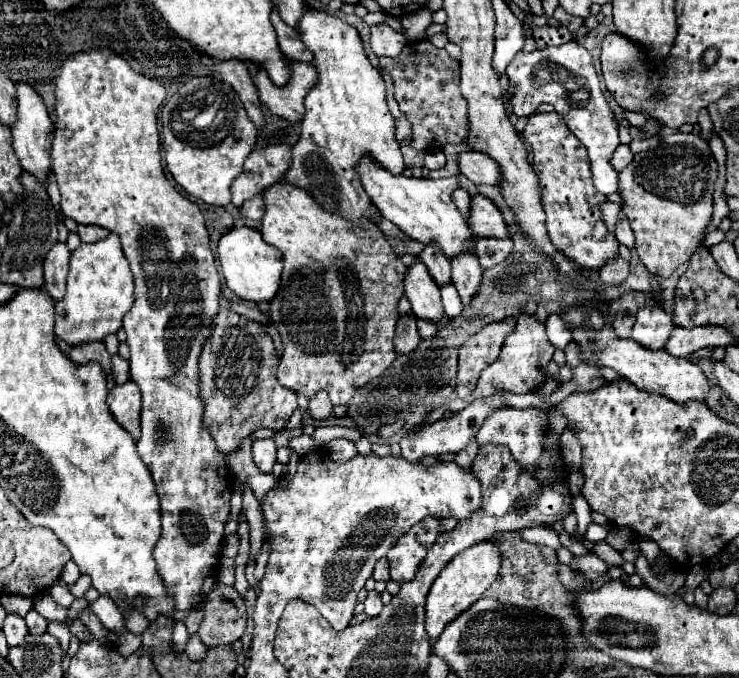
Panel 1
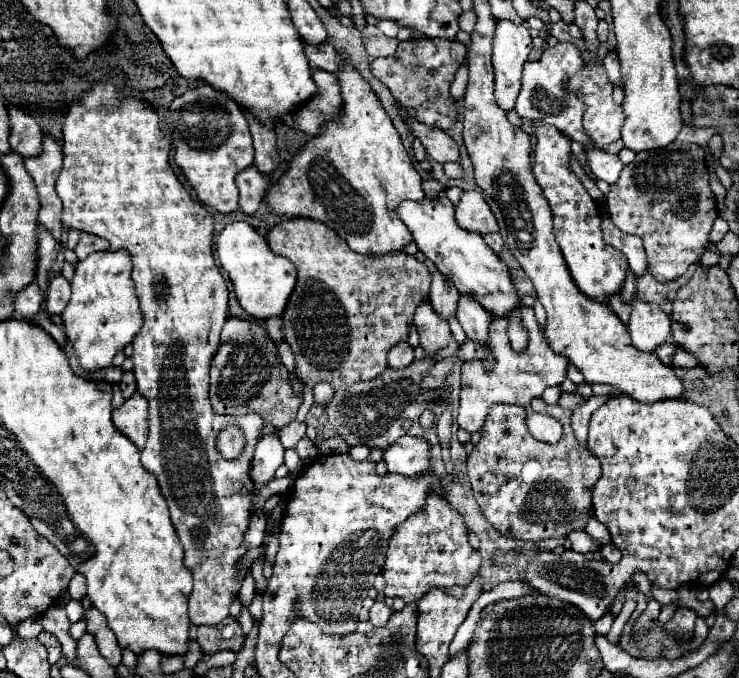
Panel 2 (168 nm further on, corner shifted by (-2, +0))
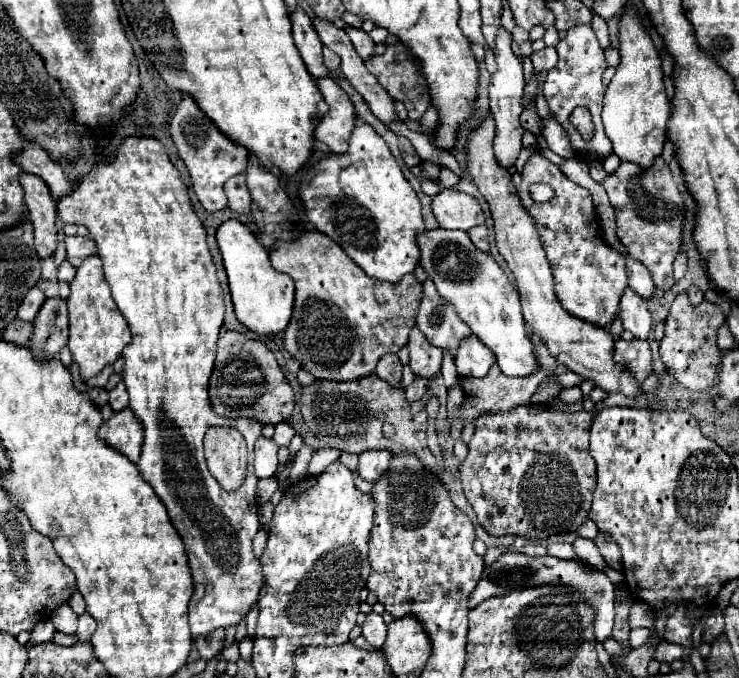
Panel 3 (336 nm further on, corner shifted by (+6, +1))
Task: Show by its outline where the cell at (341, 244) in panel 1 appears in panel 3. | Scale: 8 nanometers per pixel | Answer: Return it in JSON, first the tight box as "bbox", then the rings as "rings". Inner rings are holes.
{"bbox":[270,230,422,380],"rings":[[[306,230],[302,232],[298,238],[294,240],[276,240],[276,248],[270,250],[270,262],[272,266],[278,270],[278,272],[284,272],[288,276],[292,276],[294,284],[296,284],[296,300],[294,300],[294,310],[292,310],[292,318],[288,322],[288,328],[284,330],[284,348],[300,362],[300,366],[310,372],[314,378],[318,380],[356,380],[356,378],[362,378],[362,376],[368,376],[368,374],[374,374],[376,370],[376,364],[378,360],[388,354],[388,352],[398,352],[406,342],[408,342],[408,334],[412,330],[412,326],[416,324],[416,314],[418,314],[418,308],[420,308],[420,298],[422,298],[422,284],[416,280],[414,274],[406,274],[400,282],[396,284],[390,284],[390,282],[384,282],[384,280],[376,280],[376,278],[370,278],[356,262],[352,262],[346,252],[340,248],[340,244],[336,244],[332,238],[324,236],[322,232],[318,230]]]}

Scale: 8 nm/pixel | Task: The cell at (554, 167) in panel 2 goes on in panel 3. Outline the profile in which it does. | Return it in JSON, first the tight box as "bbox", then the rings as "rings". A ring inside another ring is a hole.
{"bbox":[518,152,628,328],"rings":[[[534,152],[524,164],[518,194],[530,216],[534,216],[538,222],[540,238],[554,274],[554,290],[564,310],[568,310],[576,318],[590,320],[592,324],[606,328],[618,314],[618,302],[624,288],[628,286],[628,280],[624,256],[602,240],[590,192],[574,184],[556,164],[546,160],[540,152]],[[532,184],[548,184],[554,190],[554,198],[548,202],[534,202],[530,196]]]}

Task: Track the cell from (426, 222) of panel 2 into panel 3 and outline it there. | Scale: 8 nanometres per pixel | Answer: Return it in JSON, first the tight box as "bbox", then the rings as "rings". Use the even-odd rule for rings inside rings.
{"bbox":[418,230,536,376],"rings":[[[424,230],[418,234],[418,246],[420,264],[428,272],[428,278],[436,284],[438,294],[450,302],[472,332],[488,344],[488,348],[492,348],[500,370],[508,376],[532,374],[536,370],[536,358],[532,352],[534,346],[524,330],[518,292],[512,288],[498,262],[488,252],[478,250],[464,230]]]}

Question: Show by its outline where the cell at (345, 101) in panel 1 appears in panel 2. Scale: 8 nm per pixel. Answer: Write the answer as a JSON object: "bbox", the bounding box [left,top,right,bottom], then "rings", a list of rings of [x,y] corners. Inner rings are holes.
{"bbox":[266,63,424,253],"rings":[[[340,63],[338,81],[344,99],[342,117],[306,143],[280,181],[272,185],[266,203],[278,215],[308,217],[330,225],[356,253],[400,253],[412,243],[412,233],[396,215],[396,207],[406,199],[424,199],[422,179],[390,117],[360,73]]]}

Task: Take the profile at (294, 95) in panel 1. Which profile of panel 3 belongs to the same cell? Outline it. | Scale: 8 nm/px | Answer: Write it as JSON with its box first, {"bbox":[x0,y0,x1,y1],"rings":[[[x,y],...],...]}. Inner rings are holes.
{"bbox":[314,78,354,152],"rings":[[[318,78],[316,80],[326,104],[328,112],[318,120],[314,128],[314,138],[324,142],[332,152],[346,152],[348,138],[354,128],[354,106],[348,94],[336,84],[334,78]]]}

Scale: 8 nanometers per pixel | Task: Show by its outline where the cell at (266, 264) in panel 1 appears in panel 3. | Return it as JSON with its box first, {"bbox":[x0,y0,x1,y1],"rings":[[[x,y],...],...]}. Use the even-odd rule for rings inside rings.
{"bbox":[216,220,294,336],"rings":[[[226,220],[216,230],[218,250],[228,274],[228,286],[234,302],[236,318],[262,336],[282,332],[288,326],[294,300],[294,282],[290,276],[272,268],[268,250],[256,240],[250,228],[238,220]]]}

